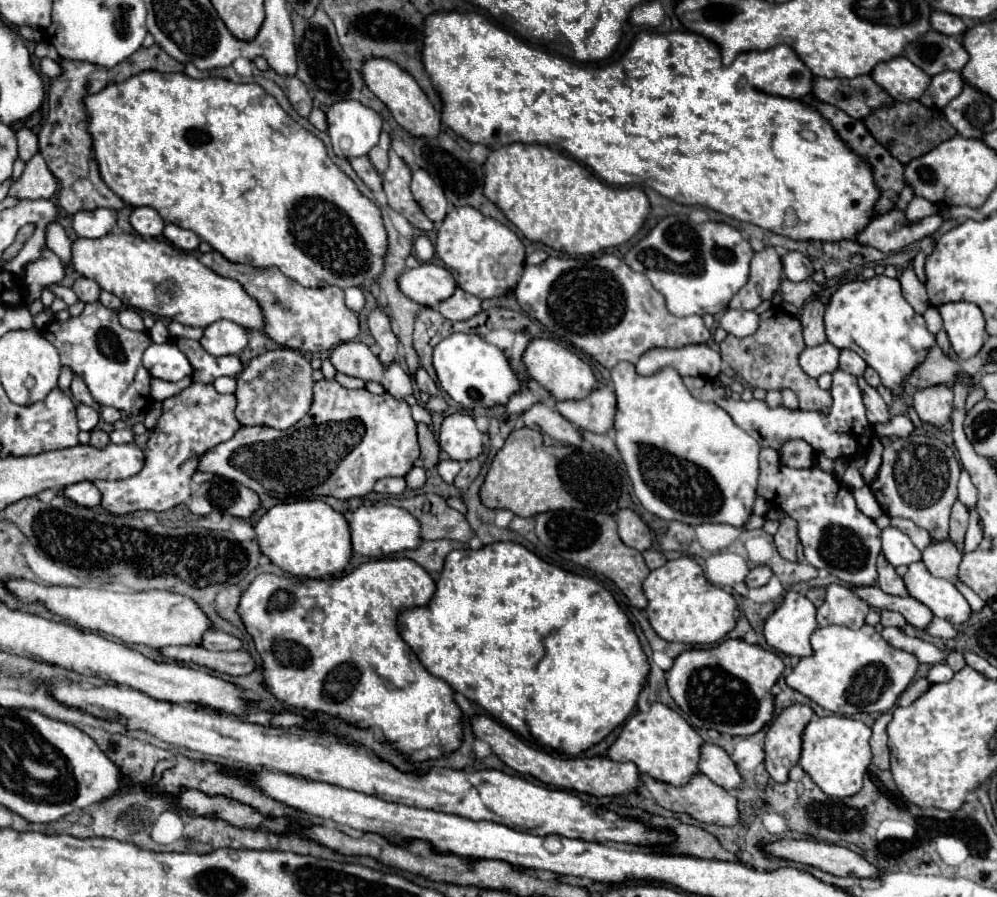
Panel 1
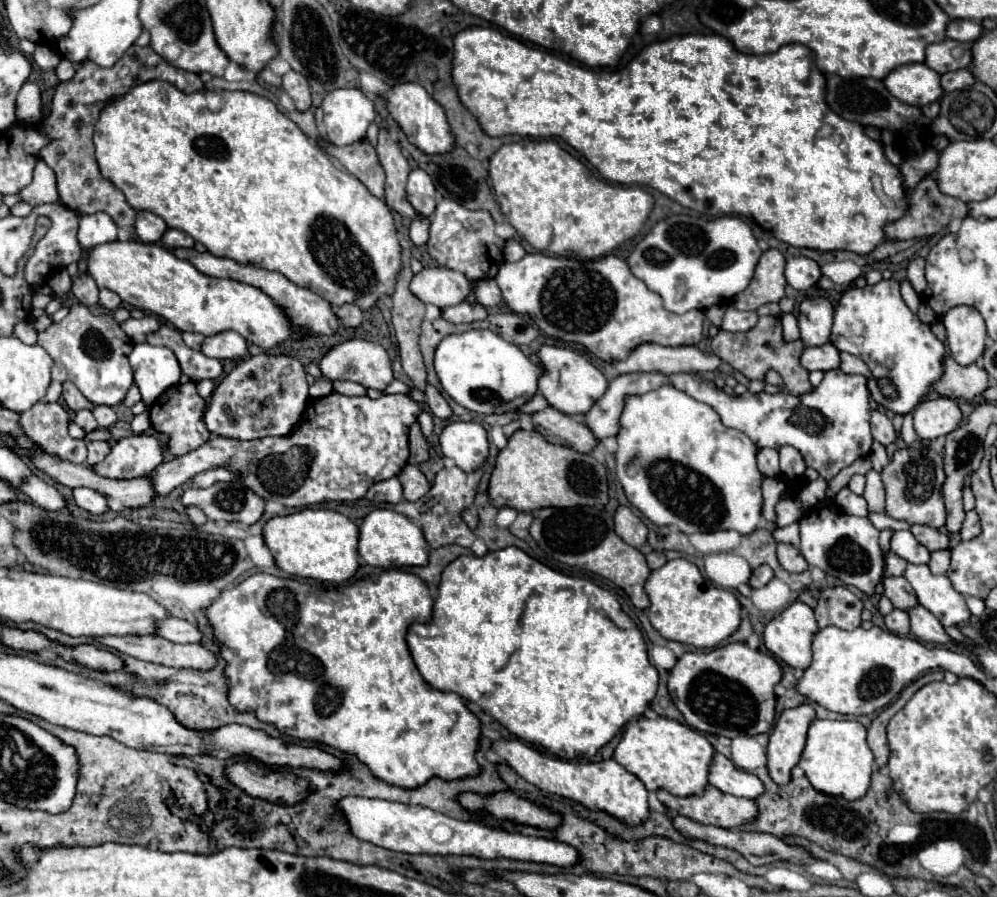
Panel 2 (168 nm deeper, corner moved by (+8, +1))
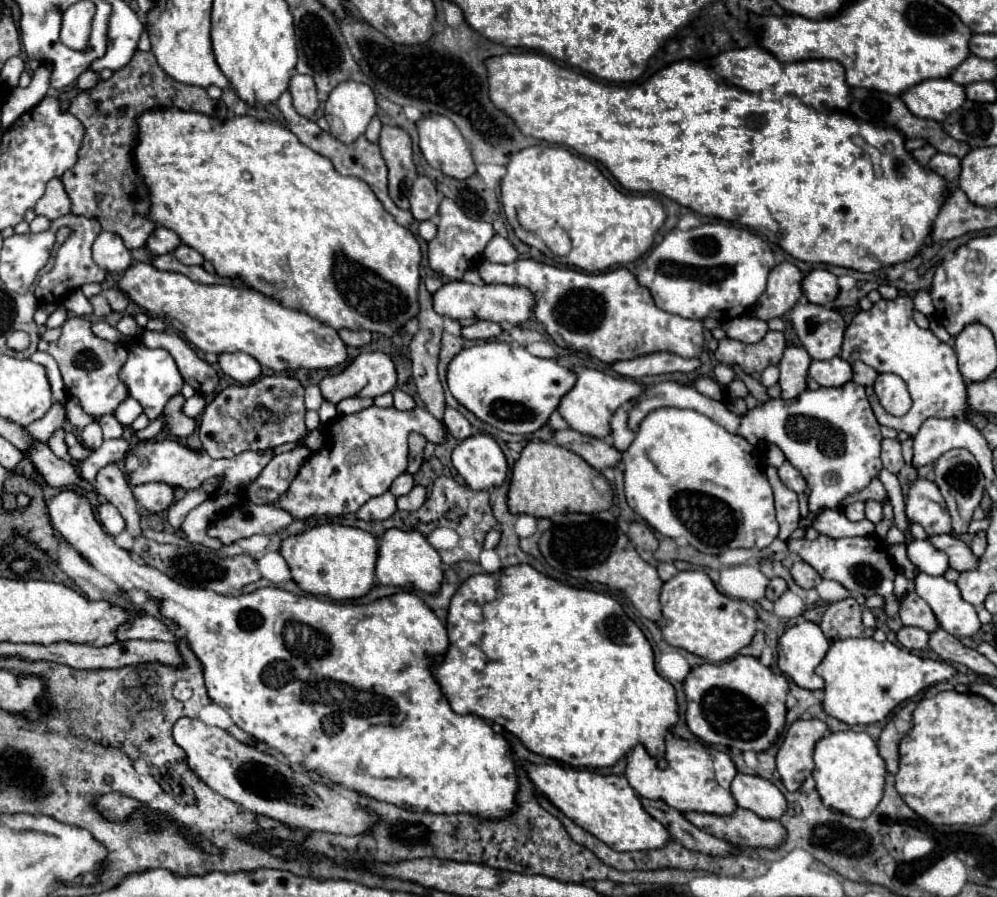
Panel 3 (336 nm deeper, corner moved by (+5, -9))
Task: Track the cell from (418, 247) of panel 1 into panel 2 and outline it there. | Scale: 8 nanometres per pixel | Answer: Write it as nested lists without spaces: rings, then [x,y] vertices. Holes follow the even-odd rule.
[[[416,216],[412,220],[410,226],[410,240],[414,242],[414,246],[424,246],[428,242],[428,228],[430,228],[430,220],[424,216]]]

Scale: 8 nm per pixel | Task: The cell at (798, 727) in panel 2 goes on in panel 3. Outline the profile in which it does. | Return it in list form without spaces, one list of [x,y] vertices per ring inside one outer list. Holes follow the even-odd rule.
[[[815,718],[797,720],[789,726],[785,742],[777,752],[777,772],[789,792],[801,788],[813,774],[813,748],[827,732],[827,724]]]

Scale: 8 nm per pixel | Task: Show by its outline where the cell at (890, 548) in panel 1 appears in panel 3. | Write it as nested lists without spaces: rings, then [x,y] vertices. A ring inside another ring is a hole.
[[[913,540],[907,544],[909,560],[925,574],[931,576],[943,576],[949,570],[949,556],[943,550],[937,550],[931,542]]]

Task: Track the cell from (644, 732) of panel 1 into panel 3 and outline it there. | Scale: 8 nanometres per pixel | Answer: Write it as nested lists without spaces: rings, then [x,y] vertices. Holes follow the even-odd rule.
[[[671,736],[667,738],[665,758],[669,766],[665,770],[659,770],[655,758],[651,758],[641,744],[629,754],[625,778],[641,798],[661,800],[679,812],[705,812],[729,816],[733,814],[733,810],[737,810],[737,802],[731,794],[731,782],[737,774],[737,768],[729,754],[713,750],[701,742]]]

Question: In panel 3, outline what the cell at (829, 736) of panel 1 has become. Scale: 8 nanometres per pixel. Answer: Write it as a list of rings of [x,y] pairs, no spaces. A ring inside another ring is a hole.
[[[829,732],[815,746],[817,792],[827,808],[839,810],[853,818],[867,818],[883,798],[885,788],[885,760],[877,752],[875,740],[865,732]]]

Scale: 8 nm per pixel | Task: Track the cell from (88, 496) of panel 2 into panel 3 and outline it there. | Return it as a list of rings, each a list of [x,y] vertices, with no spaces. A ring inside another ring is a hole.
[[[103,502],[103,504],[99,506],[99,522],[103,524],[103,528],[105,528],[111,536],[117,536],[117,534],[121,534],[121,532],[125,530],[125,520],[123,520],[123,516],[121,516],[119,510],[117,510],[113,504],[109,504],[109,502]]]

